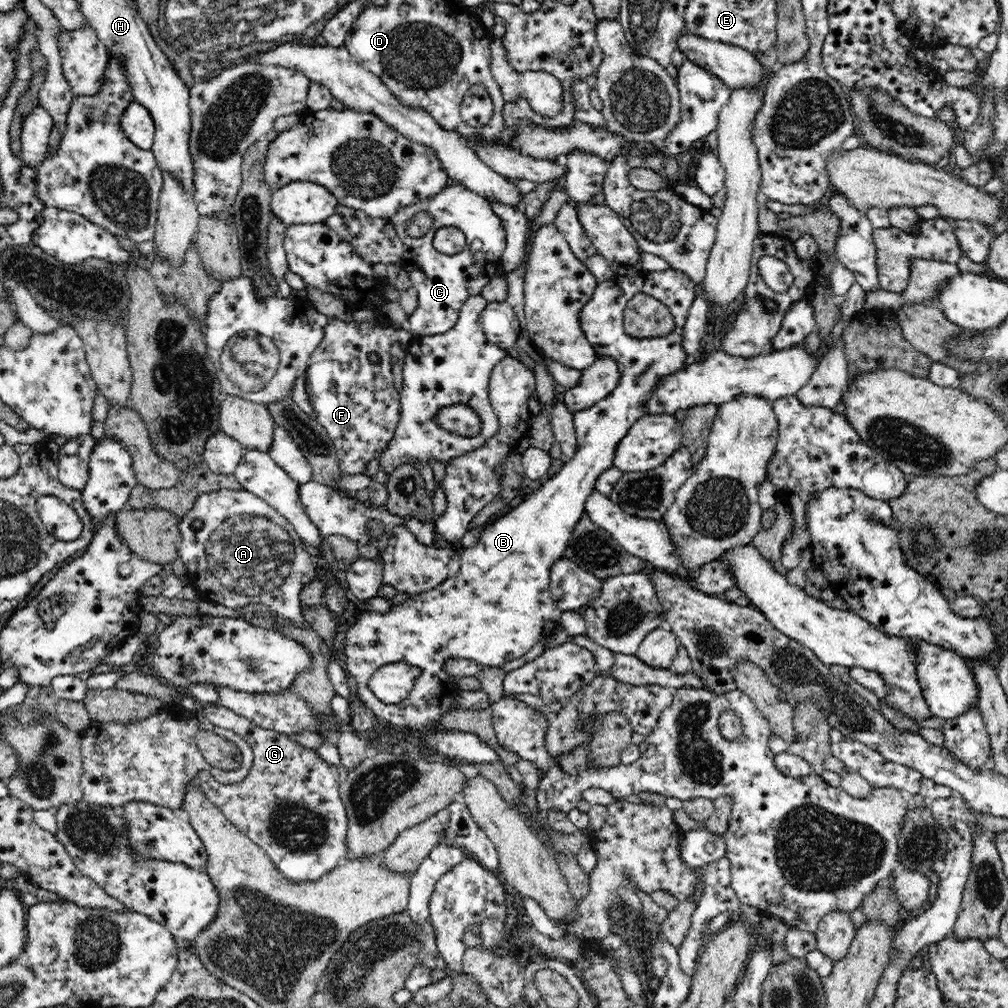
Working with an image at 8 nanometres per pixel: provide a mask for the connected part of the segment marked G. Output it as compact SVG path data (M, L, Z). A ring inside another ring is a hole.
M204 703L202 712L216 726L232 730L241 736L252 746L253 750L252 769L248 777L242 781L222 785L212 779L208 770L200 770L195 777L194 783L217 808L222 810L228 821L258 847L264 848L276 868L296 883L318 880L349 858L348 816L340 795L343 774L340 773L339 768L324 763L315 750L302 746L284 733L262 728L220 704Z

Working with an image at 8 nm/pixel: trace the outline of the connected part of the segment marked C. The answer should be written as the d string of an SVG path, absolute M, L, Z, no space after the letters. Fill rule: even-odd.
M451 182L441 189L439 193L435 193L431 197L421 198L419 201L414 201L409 205L402 205L393 213L390 222L394 225L396 234L400 237L403 244L403 255L400 260L402 267L407 271L412 287L418 290L419 304L415 312L409 316L409 332L413 336L435 336L436 334L448 332L457 324L460 310L466 303L466 300L472 296L480 295L488 281L498 274L497 270L501 267L500 256L506 244L506 233L500 217L492 210L488 199L480 196L479 193L472 191L472 189L464 187L463 184ZM422 211L432 215L434 228L426 232L420 239L411 238L411 236L406 234L405 224L412 216ZM444 226L459 228L466 235L466 244L462 252L449 255L436 250L436 247L432 244L434 232L444 228Z

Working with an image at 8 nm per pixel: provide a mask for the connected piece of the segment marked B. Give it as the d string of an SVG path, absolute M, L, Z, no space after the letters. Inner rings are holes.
M642 269L639 272L636 272L632 277L630 276L620 276L614 274L610 280L607 280L604 283L600 283L596 288L592 299L584 306L582 313L582 328L583 332L587 336L587 340L590 341L592 347L595 349L596 355L599 358L604 357L614 357L616 361L619 362L619 365L622 366L620 376L620 382L616 386L615 390L611 392L610 395L605 396L600 402L597 402L595 405L592 405L590 408L584 409L583 411L576 411L573 414L573 424L575 425L575 432L577 435L577 443L575 455L565 461L560 470L552 475L546 482L542 483L541 486L532 491L528 496L525 497L520 504L515 505L510 511L505 512L504 515L499 516L493 523L487 525L483 531L481 531L480 538L475 546L468 547L462 552L460 556L461 568L458 574L455 576L449 577L448 580L444 580L442 584L436 585L432 590L424 591L415 595L408 597L404 602L392 607L391 611L380 613L380 612L370 612L362 610L356 618L356 623L351 626L346 633L341 636L341 651L346 654L346 674L352 674L354 680L357 684L357 692L360 697L360 701L364 701L364 705L368 709L374 711L374 715L378 718L384 718L392 726L400 725L407 726L410 728L418 729L420 731L429 731L430 729L438 729L439 726L439 716L441 714L446 714L455 708L455 698L458 694L457 688L457 679L454 676L448 676L446 671L443 669L443 664L446 659L450 657L462 658L468 660L475 660L478 664L484 666L497 666L503 662L512 662L512 660L518 660L522 658L524 654L528 654L538 642L543 642L548 636L550 636L553 628L559 624L561 618L561 610L557 607L555 600L551 597L549 580L551 576L551 569L554 567L556 560L560 560L565 557L565 550L567 549L568 543L570 542L574 527L578 524L580 518L585 510L585 500L592 494L593 489L595 488L596 480L599 479L600 474L604 472L610 466L613 466L613 453L617 444L620 443L622 437L625 437L625 434L628 433L628 430L632 428L632 424L635 424L640 418L647 414L645 412L645 407L641 406L645 404L646 397L649 396L649 393L652 392L652 389L657 385L657 381L663 376L668 376L669 373L680 372L690 361L687 358L686 353L684 353L684 348L682 346L683 340L683 329L687 324L687 317L695 299L697 296L696 290L697 283L695 283L688 275L685 275L682 271L677 271L674 269L666 270L664 272L652 272ZM636 294L643 295L647 298L656 298L661 304L664 304L669 312L672 314L674 321L673 332L669 333L668 336L664 337L654 337L649 339L638 339L632 336L628 336L626 331L624 331L624 316L623 312L627 303L636 296ZM396 662L403 662L404 664L409 664L410 666L417 666L420 668L420 674L417 676L416 684L414 688L409 692L409 695L405 698L404 702L398 704L386 704L380 701L370 685L368 685L368 680L370 676L382 668L384 664L396 664Z

